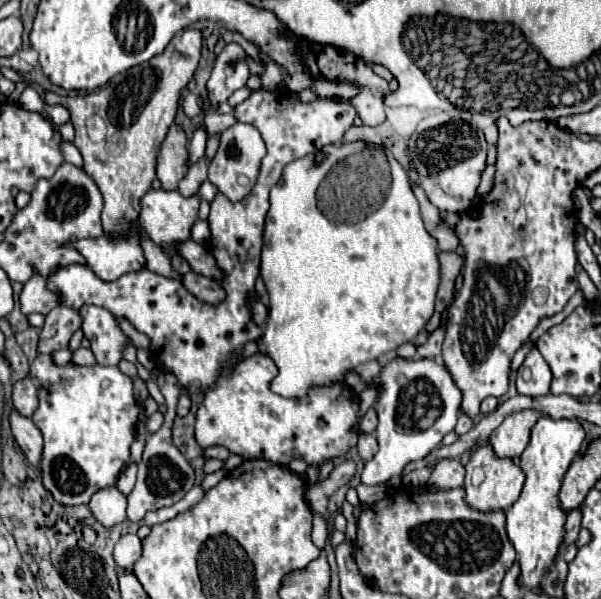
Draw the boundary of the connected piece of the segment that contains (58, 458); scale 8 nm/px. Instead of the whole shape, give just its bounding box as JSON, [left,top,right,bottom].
[30,354,140,506]

